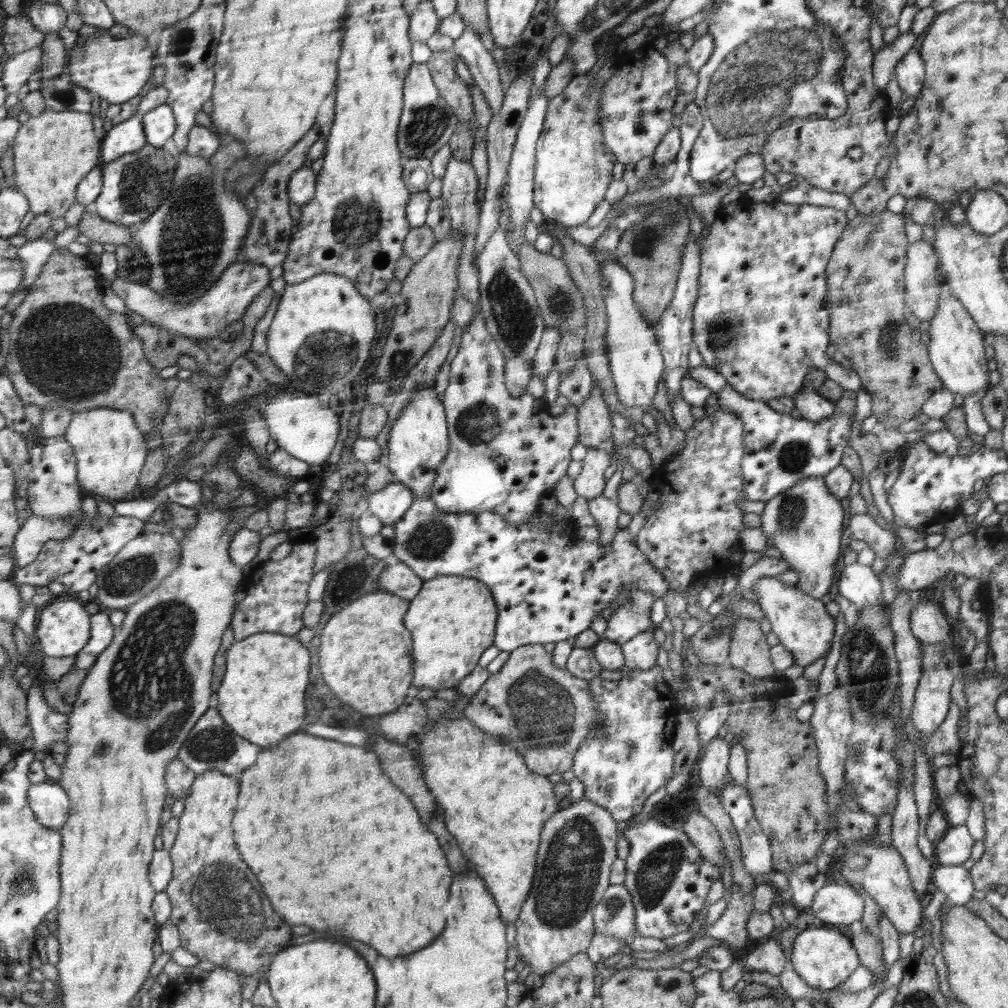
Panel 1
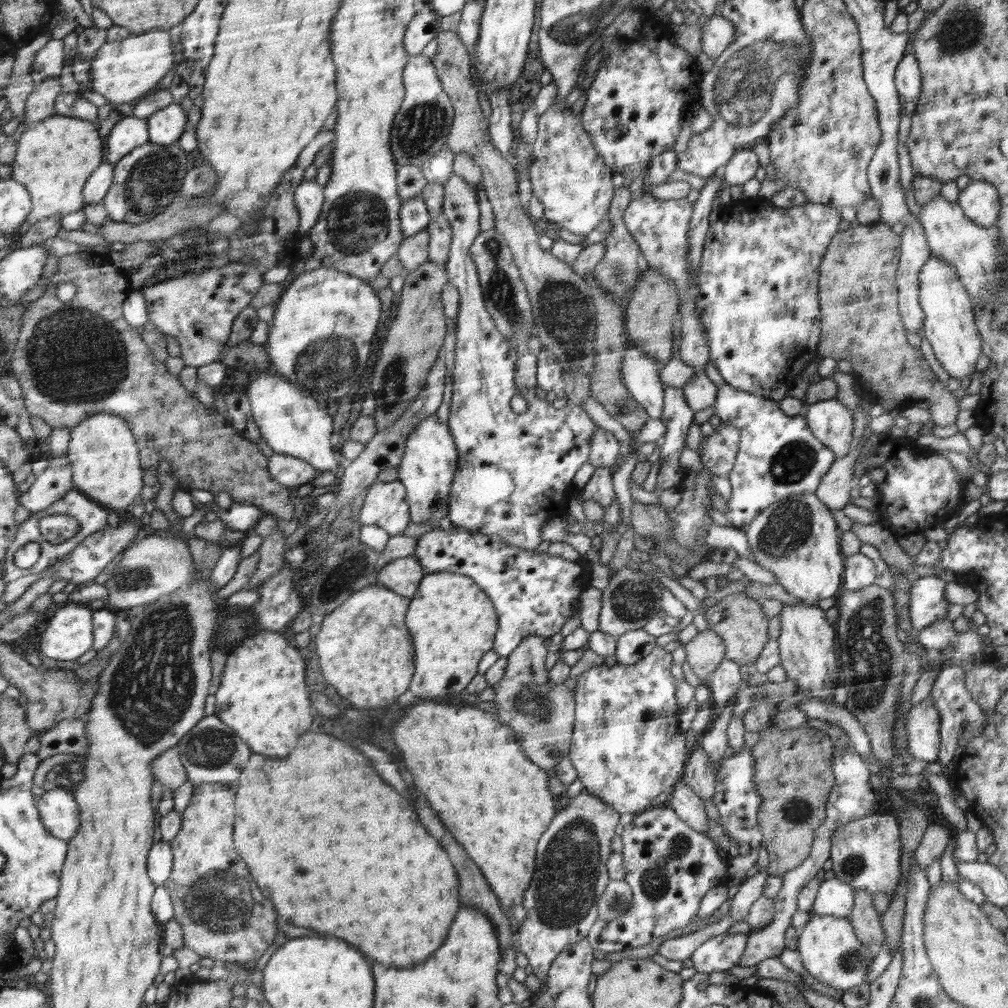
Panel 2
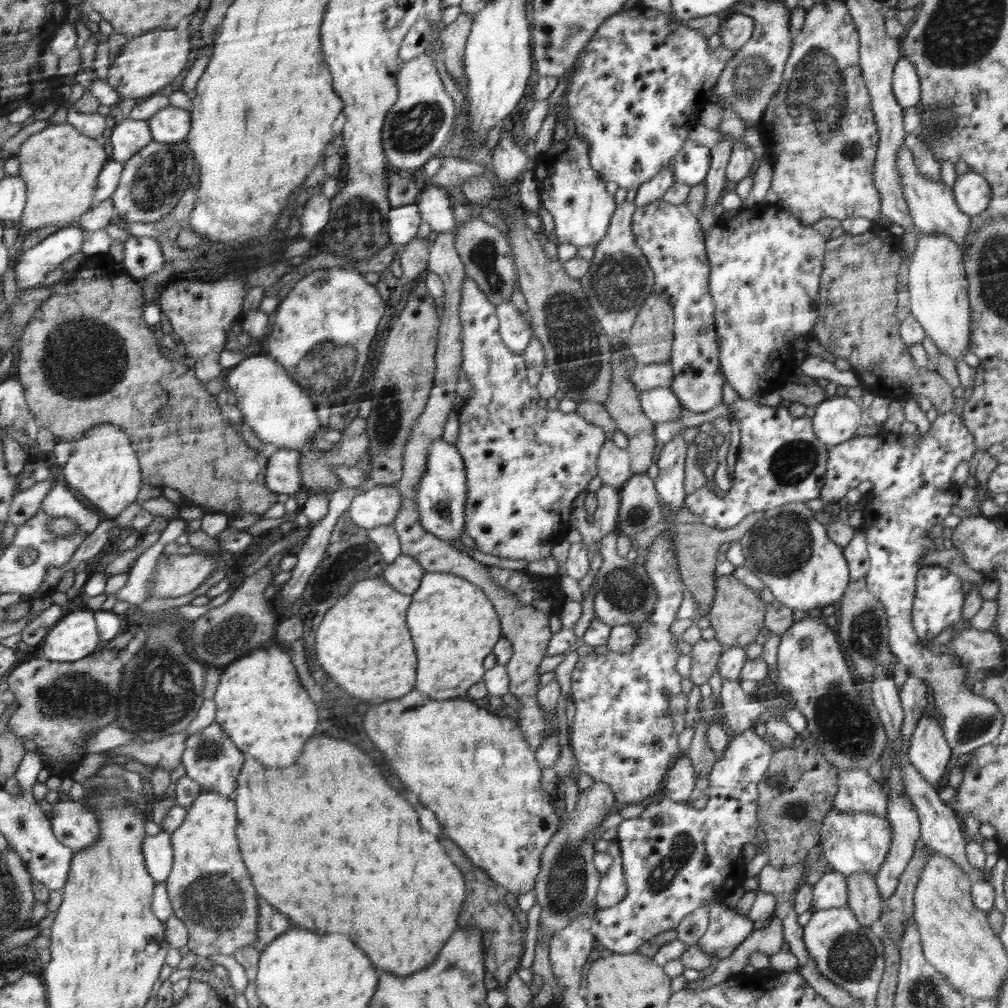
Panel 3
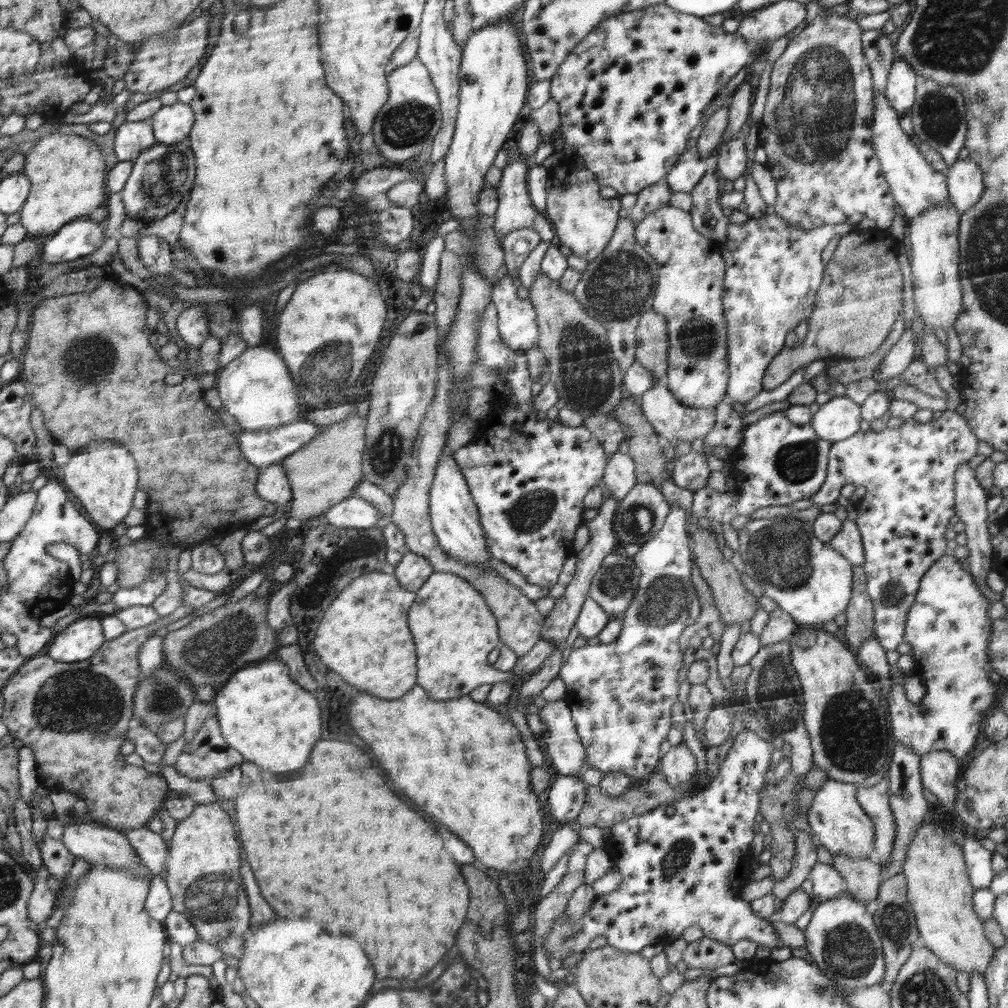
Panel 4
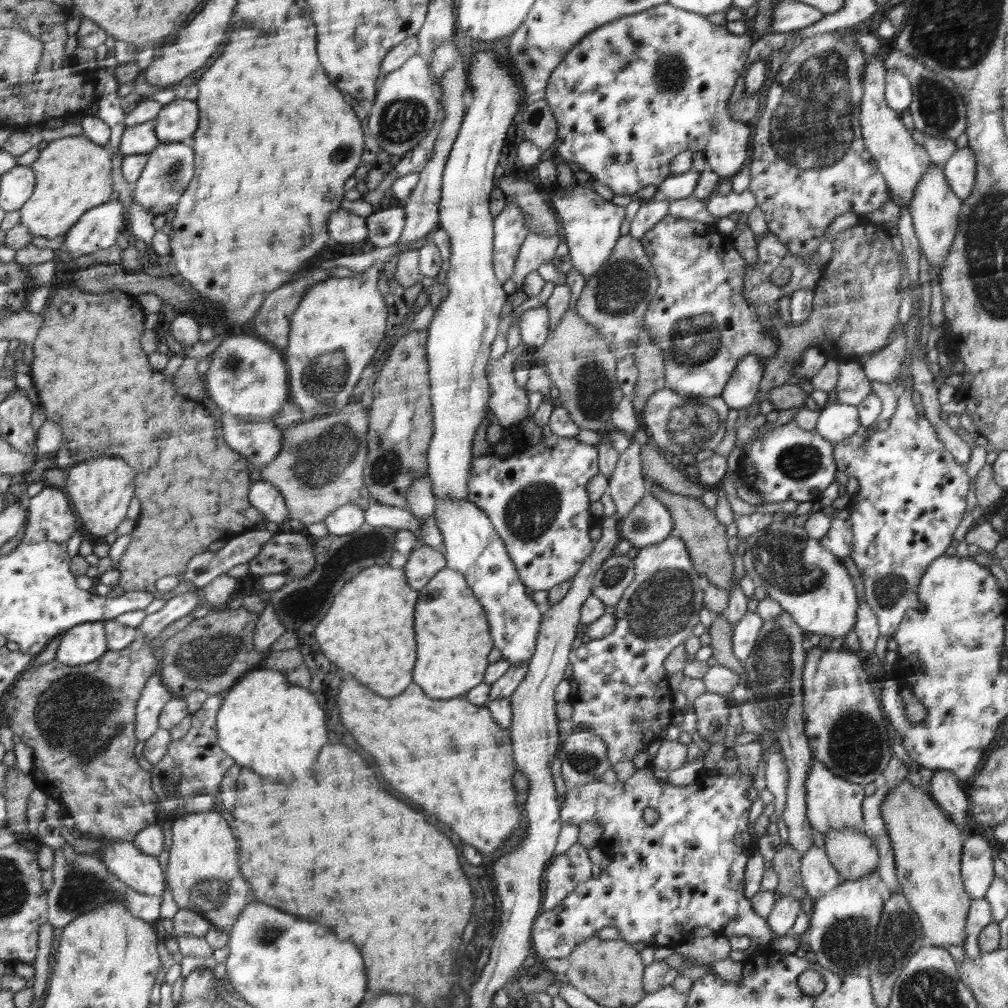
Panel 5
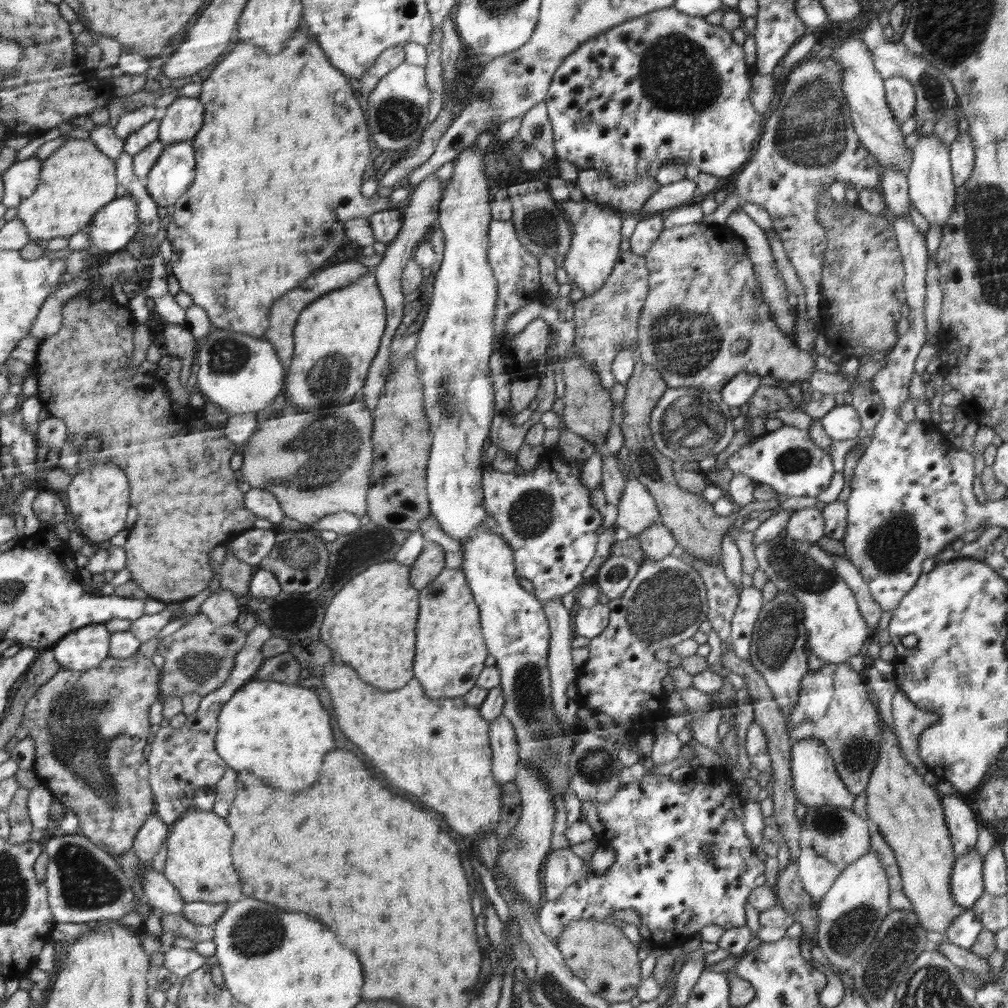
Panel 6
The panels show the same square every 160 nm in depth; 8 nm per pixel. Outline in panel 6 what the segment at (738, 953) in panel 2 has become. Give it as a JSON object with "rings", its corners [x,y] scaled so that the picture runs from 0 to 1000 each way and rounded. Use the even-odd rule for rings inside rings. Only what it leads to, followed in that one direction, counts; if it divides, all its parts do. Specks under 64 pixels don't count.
{"rings":[[[643,767],[635,774],[620,778],[618,781],[610,786],[610,789],[603,796],[599,795],[577,795],[575,800],[574,813],[580,815],[589,824],[590,833],[594,839],[602,838],[608,841],[611,846],[610,855],[601,862],[597,868],[583,869],[581,872],[574,873],[566,877],[560,883],[560,885],[552,892],[542,894],[542,897],[536,899],[533,905],[533,914],[537,920],[537,924],[541,926],[549,935],[561,925],[561,921],[570,915],[570,913],[588,913],[589,915],[598,915],[605,912],[608,905],[611,903],[619,903],[625,901],[630,903],[630,907],[635,909],[634,927],[639,931],[642,938],[648,939],[656,939],[658,942],[663,943],[667,939],[677,939],[679,935],[683,935],[687,931],[687,927],[690,927],[694,921],[698,921],[704,917],[715,919],[719,923],[730,921],[732,919],[739,919],[740,907],[738,907],[738,899],[740,899],[740,891],[742,887],[746,886],[749,881],[758,878],[758,857],[752,853],[752,849],[748,847],[748,841],[744,839],[744,833],[740,831],[738,825],[737,815],[738,809],[736,806],[736,794],[732,792],[732,782],[728,778],[724,778],[722,774],[706,774],[702,778],[696,780],[694,774],[685,774],[681,778],[674,777],[673,775],[667,776],[663,769],[649,769],[645,770]]]}

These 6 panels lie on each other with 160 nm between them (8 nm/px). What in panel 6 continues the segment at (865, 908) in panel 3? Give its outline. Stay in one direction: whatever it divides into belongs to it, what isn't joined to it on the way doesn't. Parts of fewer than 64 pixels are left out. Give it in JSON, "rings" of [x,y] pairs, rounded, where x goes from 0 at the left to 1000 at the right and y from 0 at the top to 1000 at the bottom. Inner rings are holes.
{"rings":[[[818,798],[813,802],[811,802],[811,800],[802,802],[798,812],[800,823],[808,825],[806,841],[823,854],[826,854],[827,857],[838,862],[842,857],[847,856],[854,849],[861,846],[861,841],[863,841],[861,819],[859,819],[857,812],[851,812],[846,804]],[[835,815],[837,815],[837,825],[831,825],[835,821]]]}

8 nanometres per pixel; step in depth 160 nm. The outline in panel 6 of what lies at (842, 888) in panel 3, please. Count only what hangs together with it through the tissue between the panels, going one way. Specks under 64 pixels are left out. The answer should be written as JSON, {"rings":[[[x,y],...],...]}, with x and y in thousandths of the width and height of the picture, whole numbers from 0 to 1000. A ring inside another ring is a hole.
{"rings":[[[796,841],[790,853],[799,884],[812,896],[834,869],[837,861],[815,849],[810,842]]]}

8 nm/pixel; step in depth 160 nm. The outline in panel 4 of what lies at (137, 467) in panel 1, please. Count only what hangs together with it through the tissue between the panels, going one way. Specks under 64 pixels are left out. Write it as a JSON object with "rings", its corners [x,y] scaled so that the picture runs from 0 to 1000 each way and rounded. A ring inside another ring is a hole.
{"rings":[[[95,437],[89,444],[83,442],[81,448],[75,448],[77,450],[71,450],[69,456],[59,465],[63,479],[98,523],[102,526],[113,524],[129,508],[135,490],[137,464],[133,452],[113,437]]]}

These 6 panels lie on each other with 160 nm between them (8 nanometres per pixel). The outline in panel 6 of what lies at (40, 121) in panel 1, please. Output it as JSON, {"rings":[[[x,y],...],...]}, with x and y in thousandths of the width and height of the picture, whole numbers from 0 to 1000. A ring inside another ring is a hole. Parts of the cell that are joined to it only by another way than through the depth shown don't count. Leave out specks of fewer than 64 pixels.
{"rings":[[[68,137],[54,153],[45,159],[41,173],[42,181],[37,189],[19,205],[18,216],[25,220],[33,239],[45,241],[55,236],[68,236],[88,225],[93,214],[101,205],[107,204],[115,196],[115,178],[113,177],[113,161],[105,155],[89,138]]]}

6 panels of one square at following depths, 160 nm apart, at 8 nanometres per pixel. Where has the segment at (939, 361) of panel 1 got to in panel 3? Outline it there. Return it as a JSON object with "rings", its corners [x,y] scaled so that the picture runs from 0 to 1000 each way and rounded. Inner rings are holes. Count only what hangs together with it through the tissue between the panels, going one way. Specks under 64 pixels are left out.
{"rings":[[[910,229],[909,247],[901,263],[903,308],[921,335],[942,356],[956,356],[962,339],[962,303],[955,248],[938,233],[917,233]]]}

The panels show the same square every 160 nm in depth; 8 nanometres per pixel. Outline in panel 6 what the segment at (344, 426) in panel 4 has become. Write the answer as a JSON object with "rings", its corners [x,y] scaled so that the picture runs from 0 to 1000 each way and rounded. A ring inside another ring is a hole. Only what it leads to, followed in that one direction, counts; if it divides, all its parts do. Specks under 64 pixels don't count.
{"rings":[[[359,396],[345,403],[308,409],[298,409],[294,403],[284,403],[279,411],[256,422],[255,428],[242,442],[242,464],[238,467],[242,469],[240,476],[246,477],[249,484],[272,490],[283,512],[300,521],[312,522],[321,512],[335,507],[345,507],[356,513],[363,511],[363,486],[370,459],[370,442],[367,438],[369,413],[365,407],[353,407],[353,403],[361,403]]]}

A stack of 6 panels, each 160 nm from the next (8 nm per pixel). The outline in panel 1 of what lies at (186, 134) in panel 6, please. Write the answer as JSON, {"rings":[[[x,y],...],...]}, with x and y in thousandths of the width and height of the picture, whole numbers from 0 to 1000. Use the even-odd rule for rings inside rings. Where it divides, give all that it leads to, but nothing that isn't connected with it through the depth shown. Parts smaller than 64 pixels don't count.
{"rings":[[[167,101],[144,113],[145,135],[151,145],[161,146],[165,139],[172,135],[175,127],[172,106]]]}

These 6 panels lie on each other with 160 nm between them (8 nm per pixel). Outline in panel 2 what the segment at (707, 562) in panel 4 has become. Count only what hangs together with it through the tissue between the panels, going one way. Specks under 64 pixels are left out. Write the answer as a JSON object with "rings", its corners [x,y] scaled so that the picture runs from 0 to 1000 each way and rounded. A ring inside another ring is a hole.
{"rings":[[[742,586],[730,587],[719,591],[708,602],[697,604],[697,610],[703,617],[703,624],[708,626],[717,635],[719,653],[723,653],[733,660],[748,661],[755,647],[762,638],[762,613],[758,611],[754,598],[742,593]]]}

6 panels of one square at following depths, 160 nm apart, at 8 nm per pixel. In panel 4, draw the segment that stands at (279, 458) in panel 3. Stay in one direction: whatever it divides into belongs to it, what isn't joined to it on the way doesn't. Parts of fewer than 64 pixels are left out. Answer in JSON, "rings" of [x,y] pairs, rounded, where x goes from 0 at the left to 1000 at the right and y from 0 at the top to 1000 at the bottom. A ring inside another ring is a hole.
{"rings":[[[278,459],[269,460],[259,467],[255,485],[256,492],[259,492],[260,496],[264,496],[264,498],[270,498],[275,502],[286,502],[289,498],[288,477]]]}

